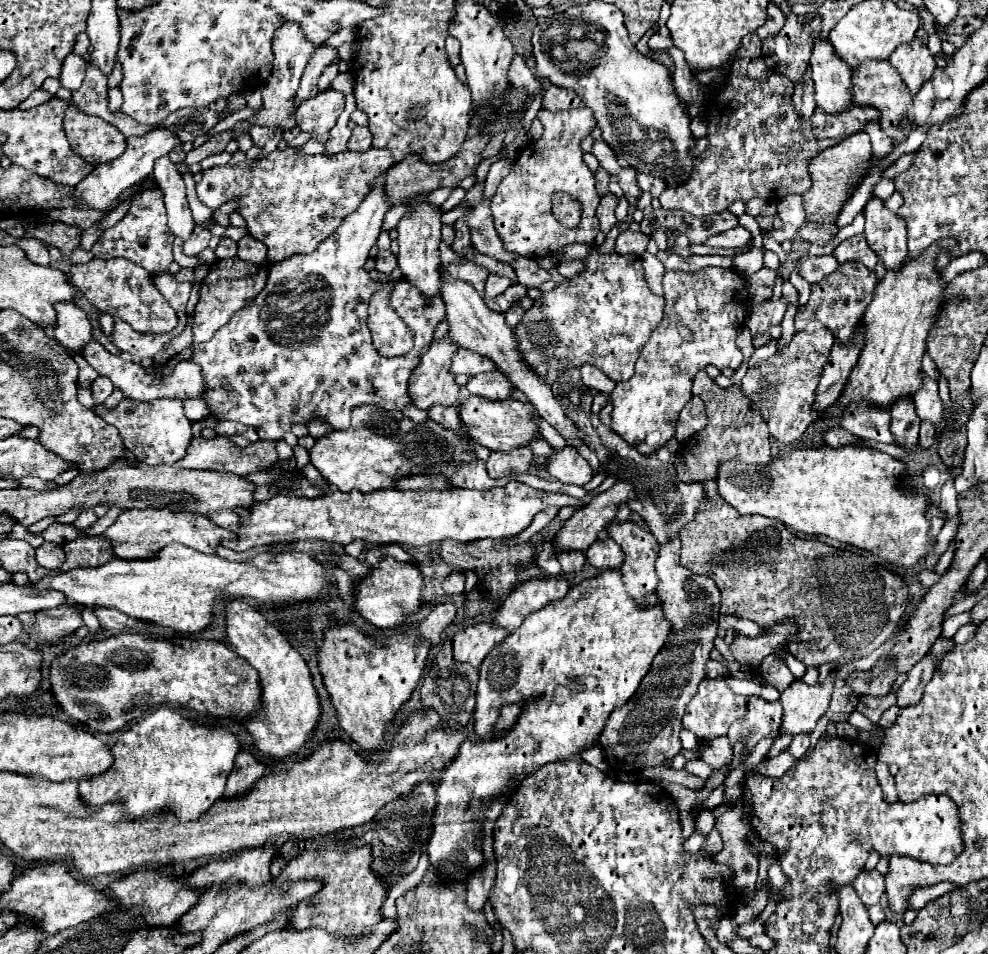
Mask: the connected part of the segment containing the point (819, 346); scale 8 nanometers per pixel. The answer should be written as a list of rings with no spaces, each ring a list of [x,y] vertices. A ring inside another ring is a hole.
[[[812,322],[804,330],[796,332],[792,336],[792,342],[778,350],[770,360],[758,362],[756,366],[748,368],[746,376],[742,378],[740,386],[744,396],[758,404],[764,422],[770,426],[770,436],[783,445],[799,440],[810,424],[826,416],[826,412],[814,410],[812,406],[816,398],[820,372],[824,368],[824,362],[828,360],[832,344],[832,332],[828,332],[828,328],[824,328],[818,322]]]

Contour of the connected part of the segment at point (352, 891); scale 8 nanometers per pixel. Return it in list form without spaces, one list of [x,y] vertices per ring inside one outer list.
[[[360,846],[360,848],[350,848],[346,852],[304,852],[298,858],[290,860],[288,866],[280,872],[280,876],[276,880],[272,880],[272,884],[282,884],[282,882],[290,882],[290,880],[304,880],[304,878],[318,878],[324,882],[324,888],[316,894],[310,896],[308,900],[302,900],[292,914],[290,926],[294,930],[306,930],[306,928],[322,928],[330,934],[336,932],[350,932],[350,930],[362,930],[362,928],[370,928],[374,924],[378,924],[382,920],[382,902],[388,896],[388,888],[384,888],[384,882],[380,880],[380,876],[376,876],[376,872],[372,872],[370,864],[372,864],[372,848],[370,846]]]

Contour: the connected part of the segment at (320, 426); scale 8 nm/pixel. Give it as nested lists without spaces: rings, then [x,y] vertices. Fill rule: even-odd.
[[[310,420],[306,426],[308,426],[308,430],[310,430],[310,436],[312,436],[312,438],[326,436],[326,434],[332,430],[332,426],[330,426],[328,422],[324,422],[324,420]]]

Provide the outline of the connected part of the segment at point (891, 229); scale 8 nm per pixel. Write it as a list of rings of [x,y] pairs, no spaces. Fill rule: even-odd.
[[[872,198],[866,208],[866,230],[864,236],[868,246],[878,254],[878,260],[886,266],[886,270],[902,268],[908,258],[906,248],[906,228],[904,220],[900,220],[894,212],[884,208],[884,202]]]

